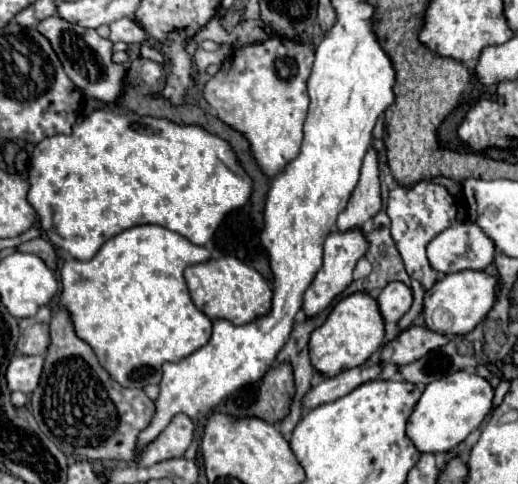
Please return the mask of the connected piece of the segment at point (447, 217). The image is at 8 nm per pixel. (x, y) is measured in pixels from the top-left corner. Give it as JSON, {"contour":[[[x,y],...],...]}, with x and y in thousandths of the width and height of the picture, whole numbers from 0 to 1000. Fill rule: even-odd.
{"contour":[[[815,372],[807,380],[799,380],[795,388],[780,388],[780,384],[764,384],[757,397],[753,397],[753,409],[749,409],[749,430],[745,430],[753,455],[757,455],[757,496],[780,537],[780,550],[784,550],[784,562],[792,566],[795,574],[795,603],[799,603],[799,628],[795,636],[780,649],[780,657],[768,665],[772,678],[788,678],[788,669],[811,653],[815,645],[815,616],[822,607],[826,595],[834,595],[834,587],[842,583],[846,574],[846,562],[834,558],[826,533],[822,533],[822,504],[842,488],[849,483],[853,475],[869,471],[880,463],[880,426],[876,426],[876,413],[873,405],[865,401],[865,393],[849,380],[838,380],[838,376],[826,376],[826,372]]]}

